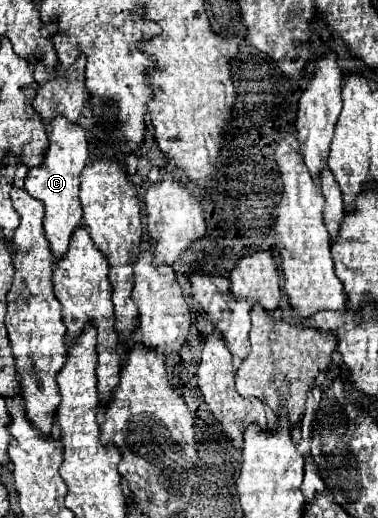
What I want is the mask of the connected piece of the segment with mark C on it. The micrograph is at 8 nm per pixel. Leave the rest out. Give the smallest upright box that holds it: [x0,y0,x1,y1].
[24,115,88,259]

